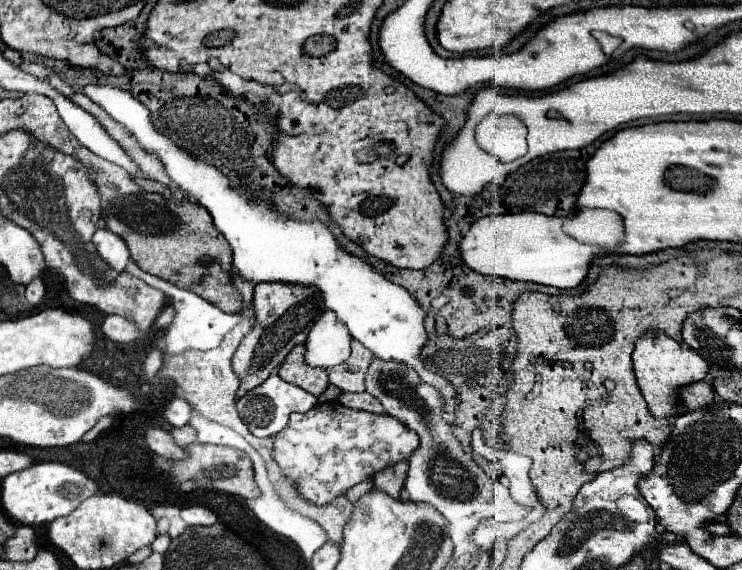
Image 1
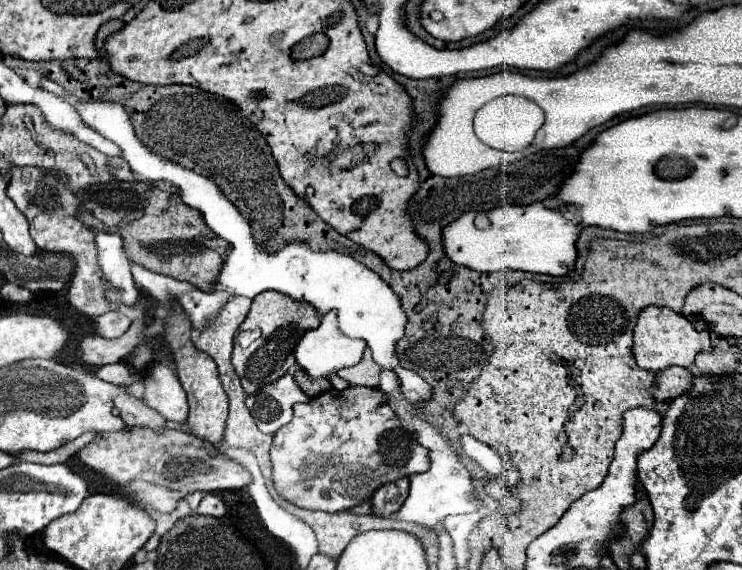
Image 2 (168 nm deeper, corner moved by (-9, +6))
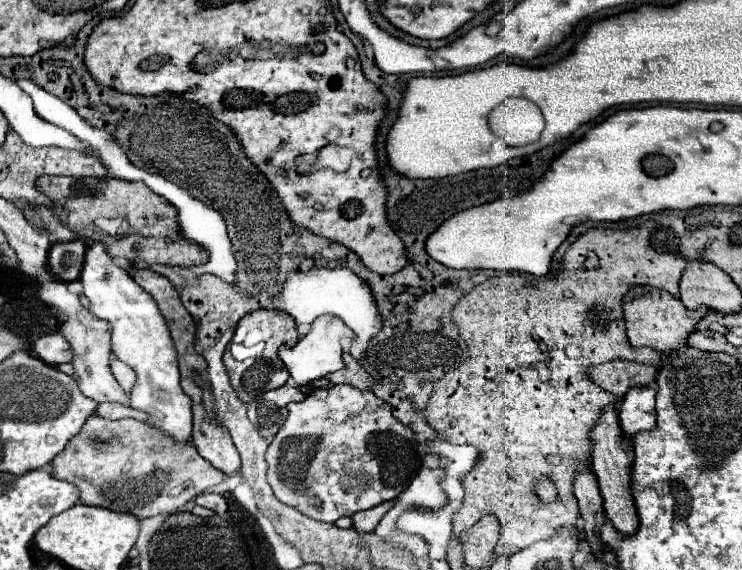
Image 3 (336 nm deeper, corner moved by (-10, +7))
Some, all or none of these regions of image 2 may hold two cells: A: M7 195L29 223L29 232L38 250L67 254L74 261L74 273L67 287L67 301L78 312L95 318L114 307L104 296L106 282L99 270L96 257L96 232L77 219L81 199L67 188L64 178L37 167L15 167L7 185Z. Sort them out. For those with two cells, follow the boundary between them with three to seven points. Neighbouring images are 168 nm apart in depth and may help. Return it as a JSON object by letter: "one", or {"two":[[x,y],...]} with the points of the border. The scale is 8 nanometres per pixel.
{"A":"one"}

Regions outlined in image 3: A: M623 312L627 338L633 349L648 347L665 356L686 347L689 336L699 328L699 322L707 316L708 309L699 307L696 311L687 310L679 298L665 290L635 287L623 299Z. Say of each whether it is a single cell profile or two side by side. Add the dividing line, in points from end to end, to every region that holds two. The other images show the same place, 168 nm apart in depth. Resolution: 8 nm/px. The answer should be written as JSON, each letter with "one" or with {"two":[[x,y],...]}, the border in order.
{"A":"one"}

